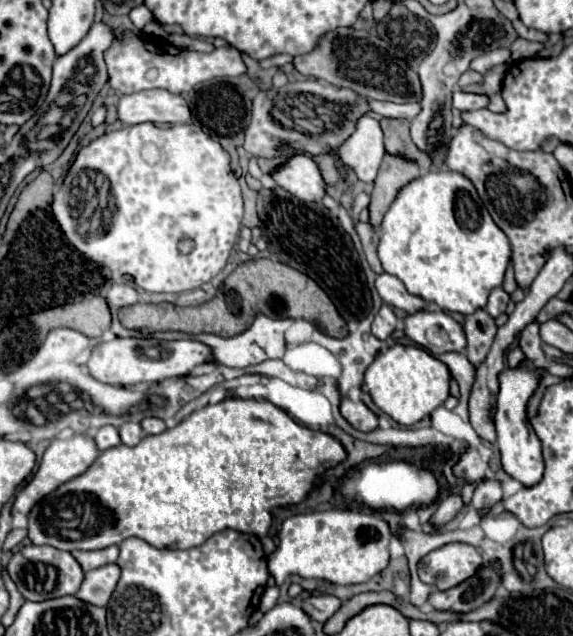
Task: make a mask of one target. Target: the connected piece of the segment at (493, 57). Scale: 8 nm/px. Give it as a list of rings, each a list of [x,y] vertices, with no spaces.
[[[495,49],[495,51],[487,51],[479,57],[475,57],[471,61],[471,69],[477,71],[477,73],[487,73],[491,67],[495,65],[501,65],[501,63],[507,63],[503,59],[511,59],[511,51],[509,49]]]

